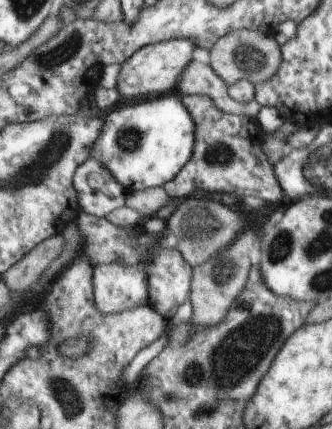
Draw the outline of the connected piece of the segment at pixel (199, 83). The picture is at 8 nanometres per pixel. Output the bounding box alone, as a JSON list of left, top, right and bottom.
[175,57,260,118]

